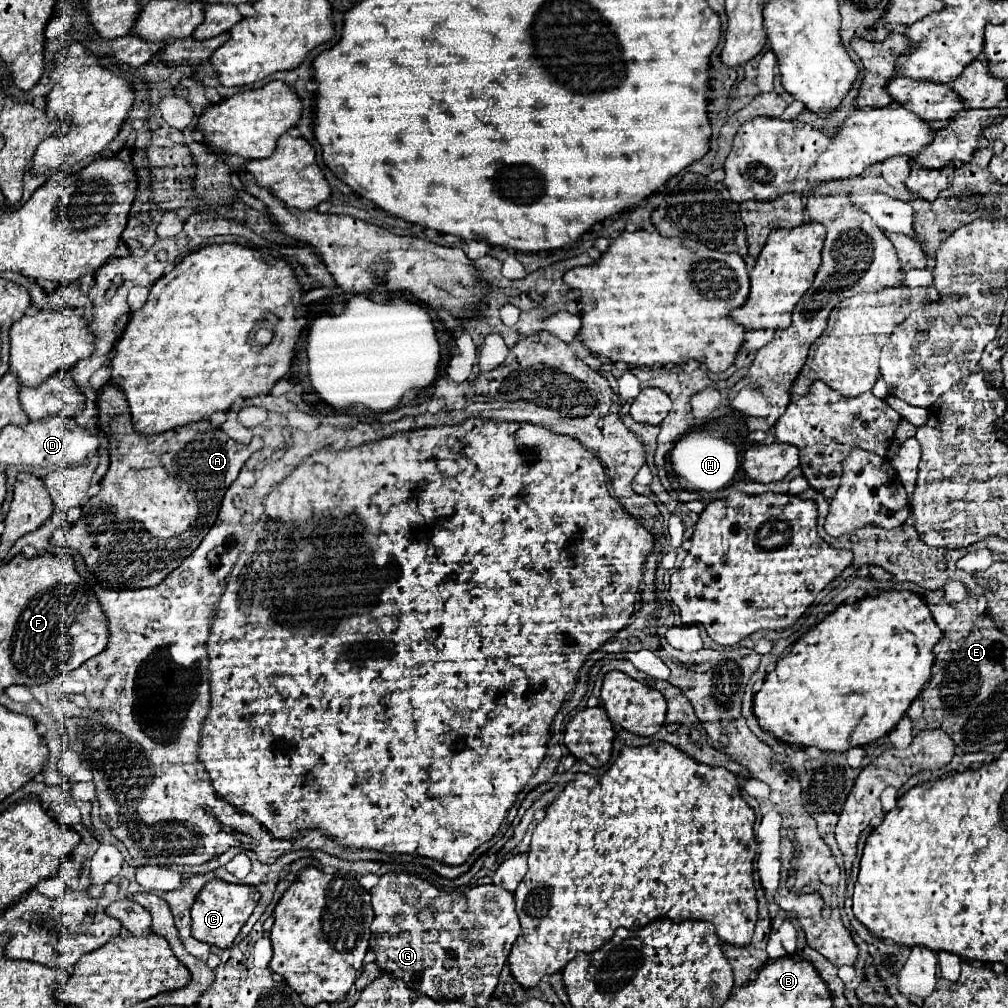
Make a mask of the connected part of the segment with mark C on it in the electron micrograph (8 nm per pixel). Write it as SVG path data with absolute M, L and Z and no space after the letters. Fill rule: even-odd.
M219 878L209 880L191 908L191 936L209 946L229 948L233 944L233 940L237 938L241 926L251 916L257 902L259 902L259 892L255 890L255 886L229 884Z

